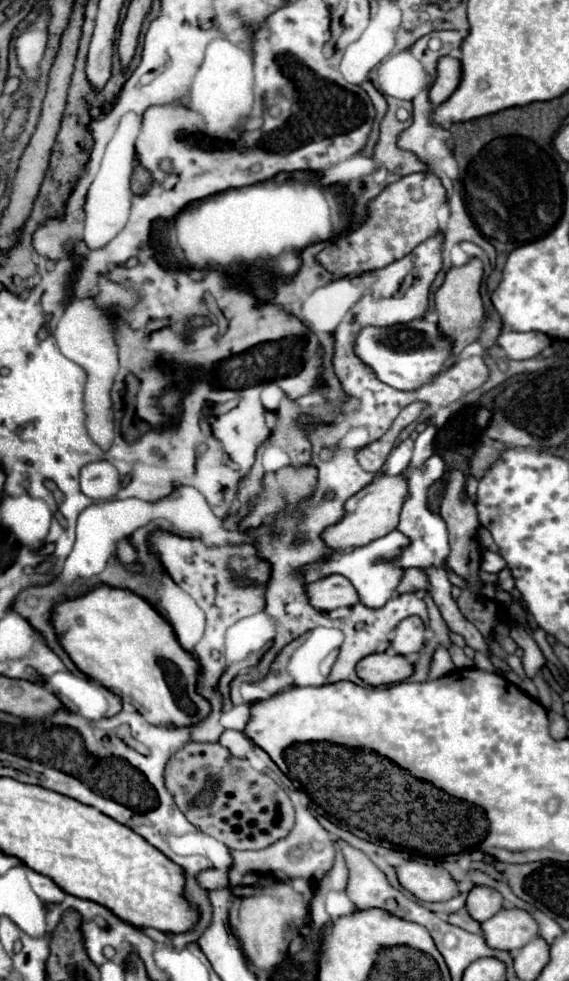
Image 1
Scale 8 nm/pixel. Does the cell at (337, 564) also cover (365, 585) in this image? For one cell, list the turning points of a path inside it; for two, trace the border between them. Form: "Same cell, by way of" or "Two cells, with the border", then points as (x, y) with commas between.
Same cell, by way of (372, 582)

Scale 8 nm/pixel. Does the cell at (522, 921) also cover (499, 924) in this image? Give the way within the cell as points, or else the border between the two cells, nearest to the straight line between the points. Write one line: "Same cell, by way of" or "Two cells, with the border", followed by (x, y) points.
Same cell, by way of (511, 922)

